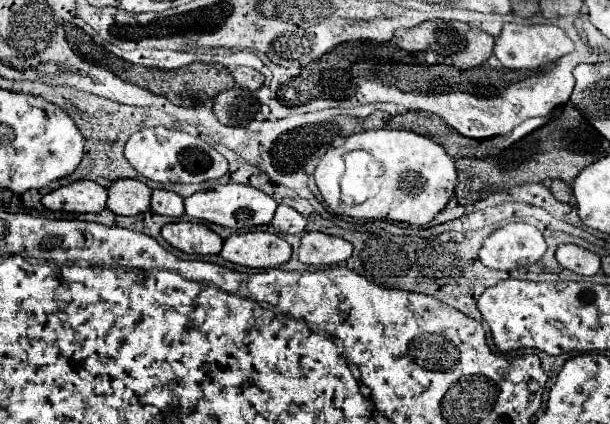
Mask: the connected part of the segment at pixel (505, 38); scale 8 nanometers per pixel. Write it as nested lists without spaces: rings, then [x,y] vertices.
[[[504,24],[502,34],[496,38],[494,44],[494,54],[500,60],[504,68],[510,70],[536,70],[540,66],[546,66],[564,54],[572,52],[574,44],[566,36],[566,32],[554,24],[536,24],[536,26],[526,26],[526,24]]]

